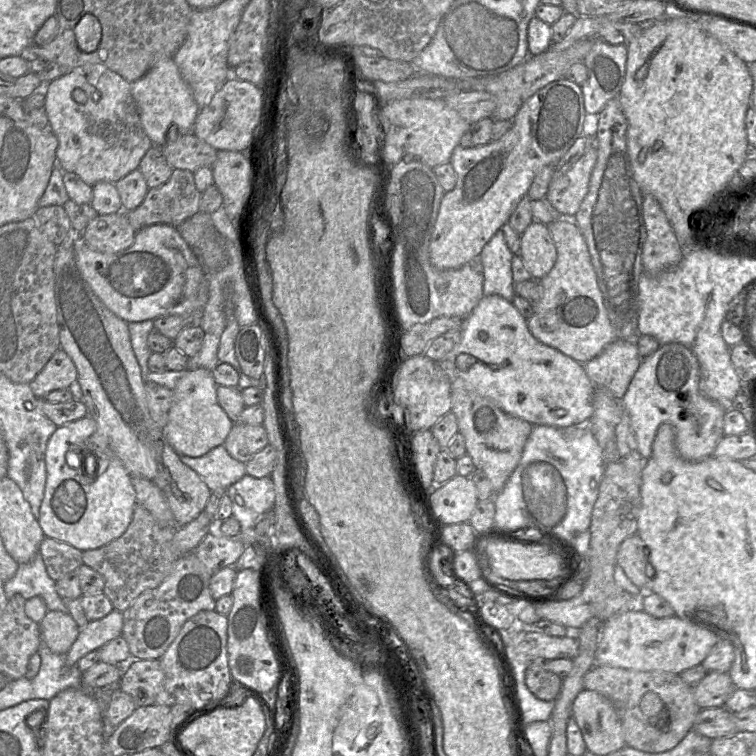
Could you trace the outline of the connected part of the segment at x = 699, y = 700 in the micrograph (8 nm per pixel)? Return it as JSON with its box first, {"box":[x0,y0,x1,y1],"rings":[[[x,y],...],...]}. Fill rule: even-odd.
{"box":[692,671,736,709],"rings":[[[716,671],[708,672],[692,687],[694,699],[700,709],[725,707],[726,700],[736,689],[728,673]]]}

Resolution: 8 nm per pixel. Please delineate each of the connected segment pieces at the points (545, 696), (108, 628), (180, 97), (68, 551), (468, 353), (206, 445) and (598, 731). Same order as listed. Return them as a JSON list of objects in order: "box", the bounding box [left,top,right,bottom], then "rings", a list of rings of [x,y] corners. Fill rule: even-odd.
[{"box":[525,661,562,701],"rings":[[[531,661],[528,664],[525,682],[536,697],[545,701],[555,701],[562,686],[562,678],[545,669],[540,661]]]},{"box":[66,610,123,665],"rings":[[[112,610],[105,617],[89,621],[86,626],[80,628],[79,634],[70,650],[66,653],[66,664],[77,665],[87,653],[98,650],[109,641],[122,636],[123,613]]]},{"box":[131,57,200,147],"rings":[[[173,57],[158,61],[142,78],[131,83],[131,92],[144,131],[154,146],[162,147],[167,143],[167,133],[172,126],[179,134],[192,131],[200,109]]]},{"box":[39,537,83,581],"rings":[[[45,537],[39,546],[47,573],[54,581],[83,564],[82,552],[66,542],[49,537]]]},{"box":[439,295,595,428],"rings":[[[499,295],[483,296],[478,305],[473,311],[463,319],[461,328],[461,338],[454,348],[439,362],[440,368],[447,375],[449,381],[452,383],[457,378],[463,379],[474,391],[479,395],[493,400],[498,407],[504,412],[526,420],[533,426],[546,425],[557,428],[567,428],[571,426],[580,426],[586,424],[593,414],[592,398],[595,386],[586,374],[584,364],[575,361],[574,359],[564,355],[560,351],[550,346],[547,346],[538,341],[529,331],[527,320],[521,316],[518,310],[514,307],[512,302],[507,301]]]},{"box":[162,368,233,457],"rings":[[[198,368],[186,372],[173,391],[173,402],[168,412],[168,421],[162,432],[168,443],[178,453],[200,457],[224,442],[233,427],[217,400],[217,384],[212,371]]]},{"box":[572,689,626,755],"rings":[[[582,689],[573,702],[572,717],[582,733],[587,751],[607,755],[626,745],[619,713],[601,693]]]}]

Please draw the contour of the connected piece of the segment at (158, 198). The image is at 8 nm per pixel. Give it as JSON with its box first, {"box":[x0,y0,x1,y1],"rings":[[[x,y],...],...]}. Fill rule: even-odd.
{"box":[125,169,201,231],"rings":[[[173,169],[170,178],[164,184],[149,188],[143,202],[125,214],[135,231],[154,224],[169,224],[177,227],[187,218],[201,212],[200,198],[201,192],[195,185],[193,172]]]}

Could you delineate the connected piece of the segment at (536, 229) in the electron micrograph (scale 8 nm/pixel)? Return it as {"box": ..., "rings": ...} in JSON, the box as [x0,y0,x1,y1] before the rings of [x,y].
{"box":[519,221,557,280],"rings":[[[533,221],[521,235],[519,256],[534,280],[540,280],[553,268],[557,251],[546,224]]]}

